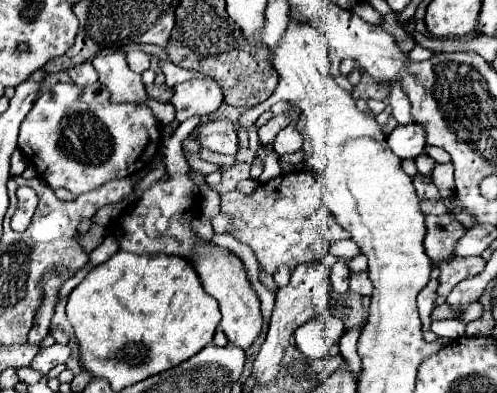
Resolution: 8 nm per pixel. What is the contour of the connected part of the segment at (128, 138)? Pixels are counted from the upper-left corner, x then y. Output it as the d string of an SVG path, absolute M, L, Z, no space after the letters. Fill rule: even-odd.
M59 82L45 94L41 94L31 112L25 116L19 130L19 150L35 166L41 180L51 188L65 188L71 194L79 196L89 190L103 186L113 178L125 178L133 172L139 172L151 164L159 152L161 126L151 108L145 104L109 104L107 88L101 82L93 86L77 86L73 82Z

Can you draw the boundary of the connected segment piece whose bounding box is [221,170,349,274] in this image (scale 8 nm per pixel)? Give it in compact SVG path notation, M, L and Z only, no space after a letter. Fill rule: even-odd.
M305 170L281 174L261 184L251 196L241 194L239 190L227 192L221 196L221 212L233 216L231 234L253 248L267 274L273 274L281 264L295 268L303 262L313 262L329 252L329 242L349 238L349 232L337 226L333 212L325 206L321 184Z

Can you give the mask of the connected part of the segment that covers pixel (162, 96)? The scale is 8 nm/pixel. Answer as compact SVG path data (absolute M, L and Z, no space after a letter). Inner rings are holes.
M155 82L153 84L149 84L147 86L147 94L151 96L151 98L155 98L155 100L159 100L159 102L169 102L169 98L171 98L171 88L169 86L157 86Z

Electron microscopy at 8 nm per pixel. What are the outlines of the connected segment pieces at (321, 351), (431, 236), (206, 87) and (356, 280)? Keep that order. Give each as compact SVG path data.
M321 314L295 332L295 344L307 358L327 358L329 348L339 342L341 334L345 332L343 322L333 314Z
M451 214L443 216L425 216L425 252L431 260L445 260L453 254L453 246L457 238L461 238L467 230L451 218Z
M193 78L173 88L173 100L177 110L177 120L187 120L189 116L195 114L199 116L213 114L223 102L223 92L211 78L207 80Z
M353 272L351 274L351 292L361 294L361 296L371 296L373 292L373 284L369 282L369 274L367 272Z

